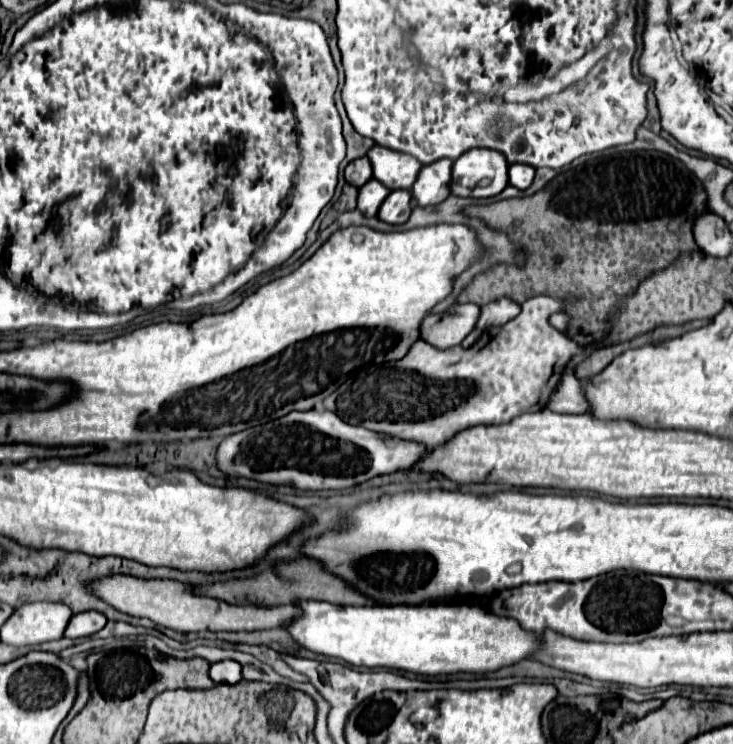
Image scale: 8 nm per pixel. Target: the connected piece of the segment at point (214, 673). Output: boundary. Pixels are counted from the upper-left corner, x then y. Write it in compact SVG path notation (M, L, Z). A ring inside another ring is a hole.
M222 660L210 666L210 678L216 684L238 684L242 680L242 666L234 660Z

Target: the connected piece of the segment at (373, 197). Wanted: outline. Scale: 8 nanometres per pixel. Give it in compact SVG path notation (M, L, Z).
M370 180L360 188L360 196L358 196L358 210L366 216L376 216L380 204L386 200L386 196L390 194L390 190L380 184L378 180Z

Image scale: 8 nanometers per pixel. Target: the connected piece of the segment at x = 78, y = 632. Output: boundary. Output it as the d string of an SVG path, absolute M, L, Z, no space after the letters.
M94 610L82 612L82 614L72 616L70 624L66 626L64 636L66 638L86 638L86 636L92 636L98 630L102 630L106 622L108 622L106 616L102 616L100 612L94 612Z

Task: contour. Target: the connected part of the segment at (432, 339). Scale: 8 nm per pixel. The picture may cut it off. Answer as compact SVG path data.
M456 304L448 312L430 314L422 322L422 338L436 348L450 348L460 344L478 320L480 308L474 304Z

